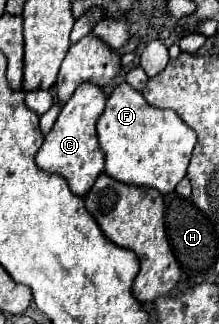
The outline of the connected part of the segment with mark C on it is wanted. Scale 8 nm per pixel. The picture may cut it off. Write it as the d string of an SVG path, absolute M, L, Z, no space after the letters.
M80 84L74 96L64 104L52 132L46 136L40 152L36 154L36 164L48 174L62 176L76 196L84 196L96 178L104 172L104 152L98 144L96 122L106 106L106 94L94 84Z

